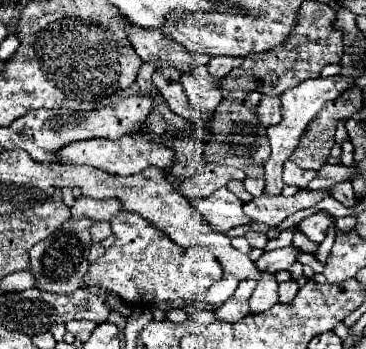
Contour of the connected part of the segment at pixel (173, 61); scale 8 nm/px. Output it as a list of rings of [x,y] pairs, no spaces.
[[[126,23],[128,41],[144,61],[156,61],[158,67],[176,67],[178,71],[190,71],[196,65],[210,61],[210,55],[194,53],[180,43],[162,35],[160,29],[144,29],[134,23]]]

